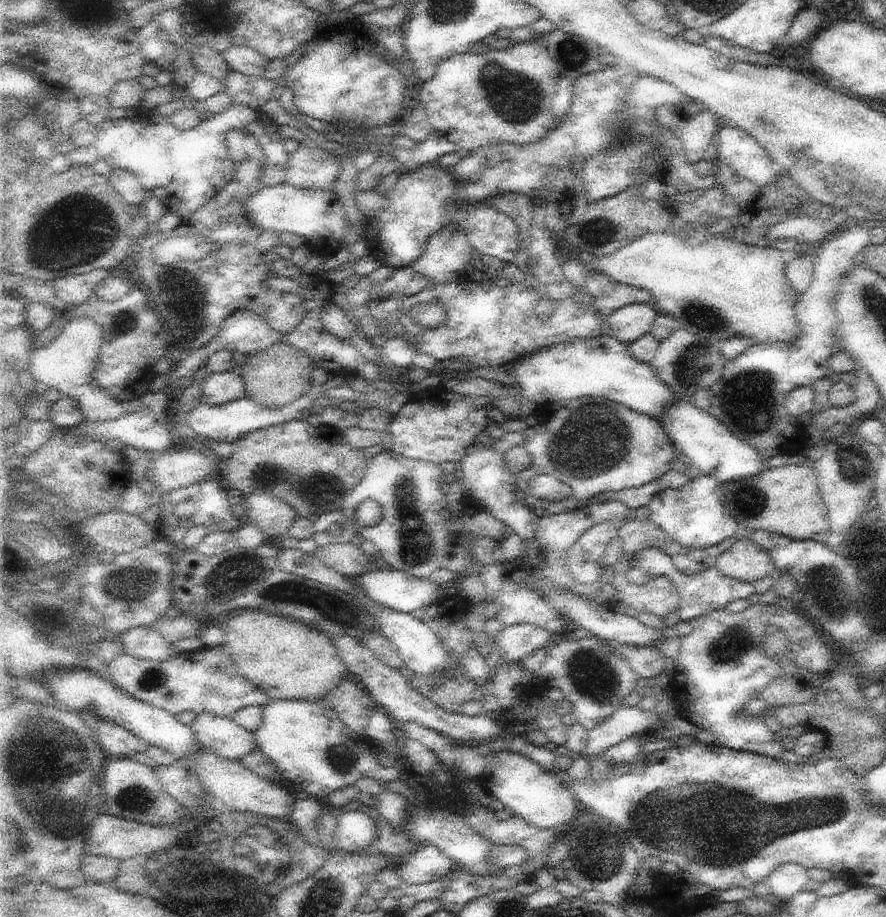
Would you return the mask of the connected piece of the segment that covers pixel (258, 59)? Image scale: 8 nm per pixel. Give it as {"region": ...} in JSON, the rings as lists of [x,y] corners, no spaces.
{"region":[[[230,44],[221,55],[233,71],[253,77],[261,76],[270,62],[260,52],[249,46]]]}

